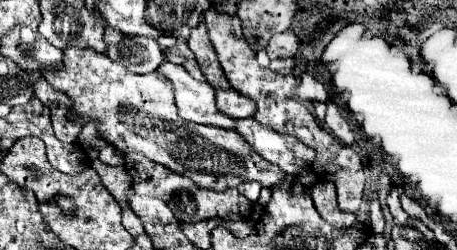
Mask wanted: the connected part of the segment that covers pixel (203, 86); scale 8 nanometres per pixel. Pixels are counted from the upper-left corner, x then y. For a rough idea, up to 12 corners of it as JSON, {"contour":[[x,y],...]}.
{"contour":[[169,61],[157,71],[171,81],[185,121],[233,129],[215,107],[209,83]]}

